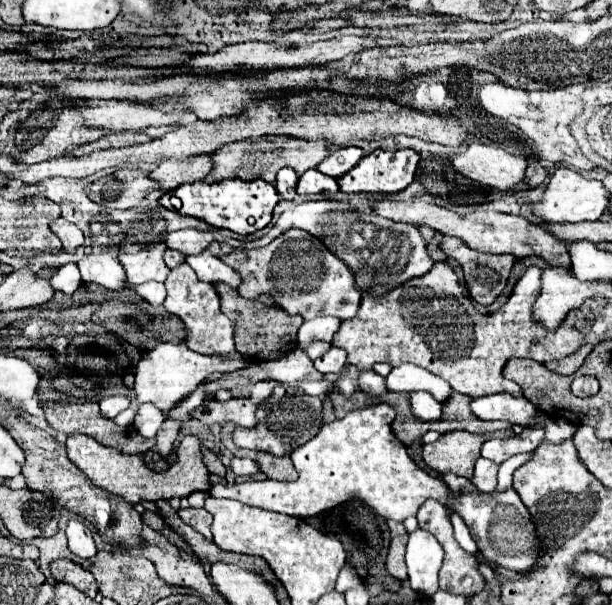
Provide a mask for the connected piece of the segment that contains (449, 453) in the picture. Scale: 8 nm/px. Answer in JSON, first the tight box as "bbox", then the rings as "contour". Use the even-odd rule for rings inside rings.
{"bbox":[423,429,513,479],"contour":[[[513,429],[493,431],[493,433],[467,433],[467,431],[451,431],[445,433],[435,443],[423,445],[423,461],[435,469],[439,475],[453,473],[465,479],[471,479],[473,465],[479,459],[481,445],[493,437],[511,437]]]}

